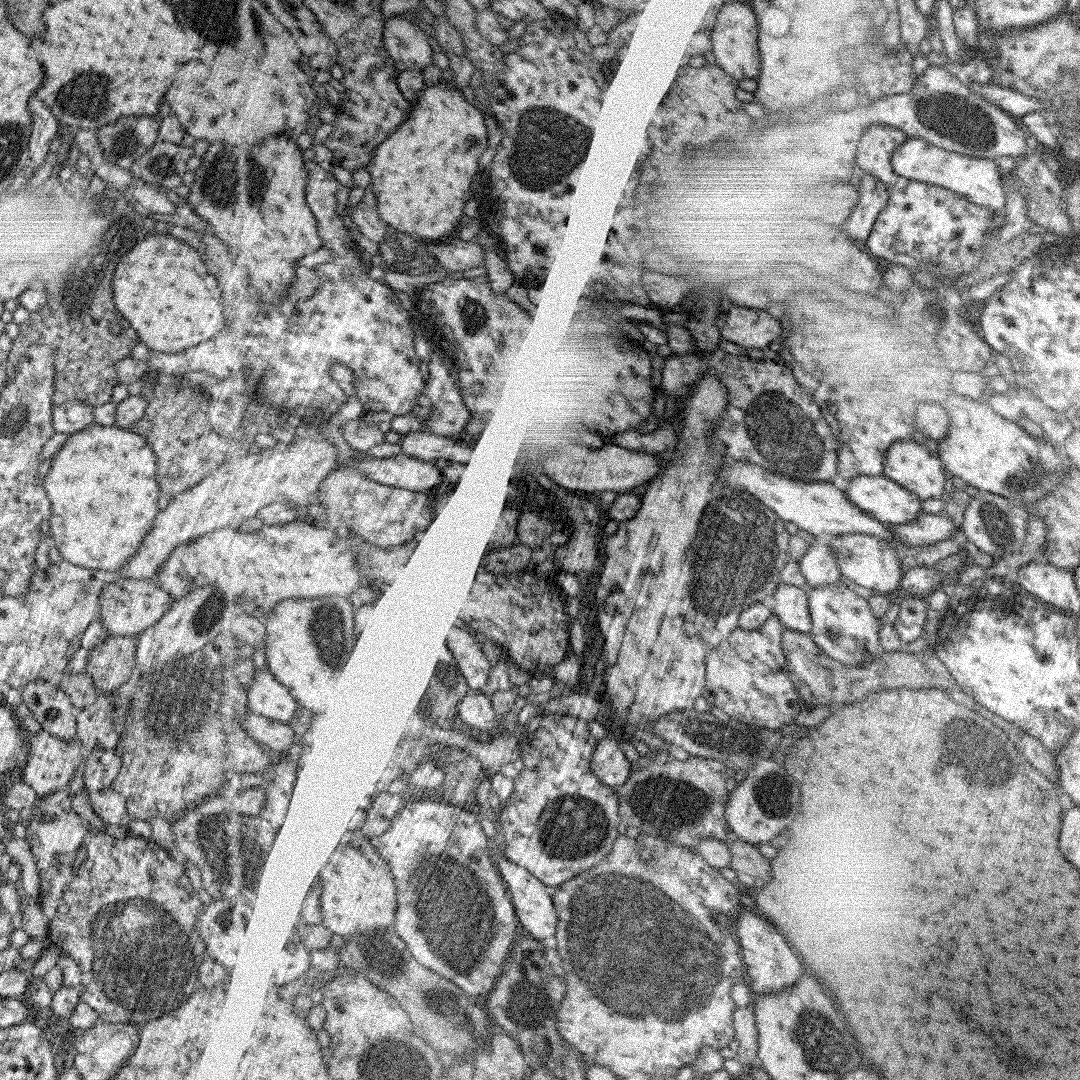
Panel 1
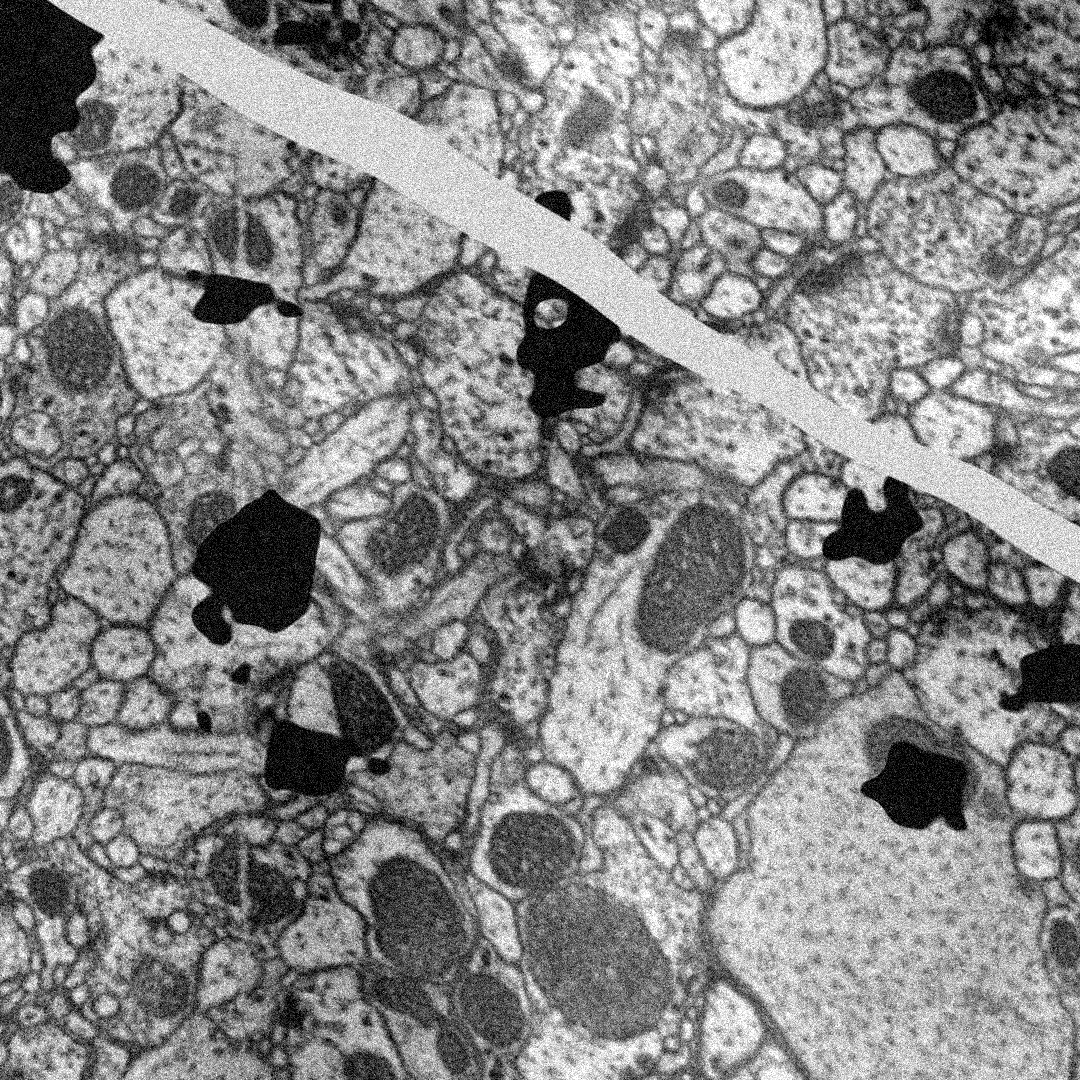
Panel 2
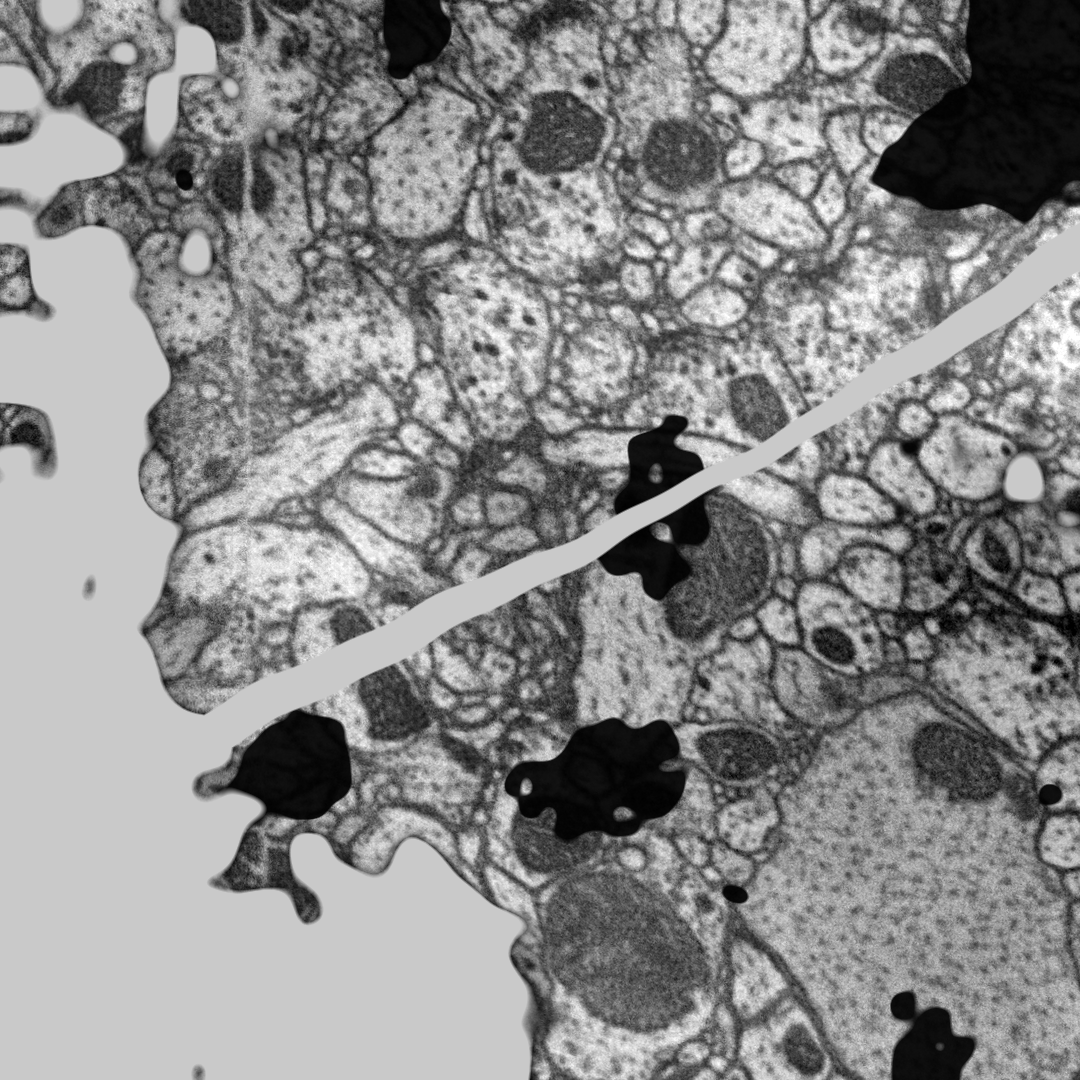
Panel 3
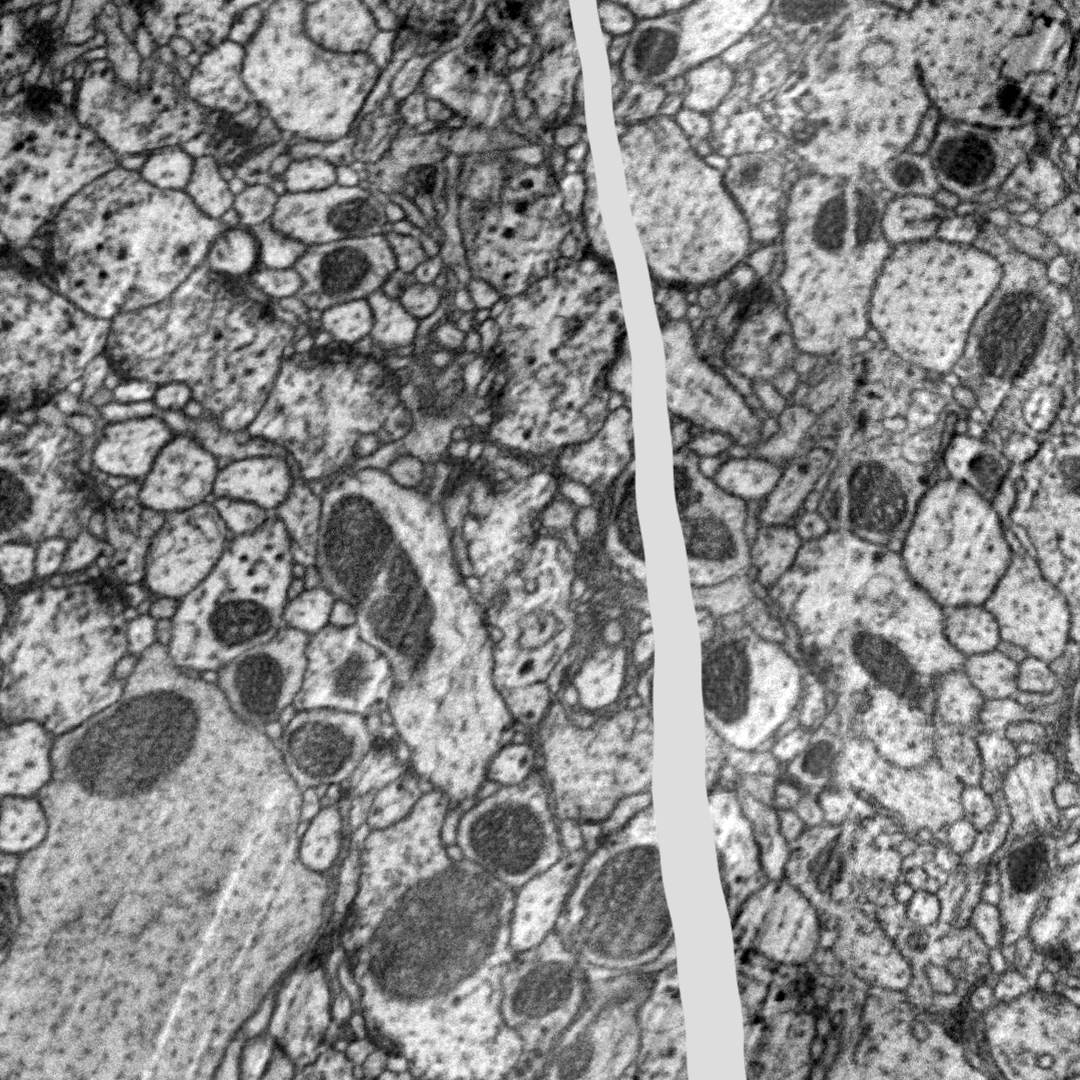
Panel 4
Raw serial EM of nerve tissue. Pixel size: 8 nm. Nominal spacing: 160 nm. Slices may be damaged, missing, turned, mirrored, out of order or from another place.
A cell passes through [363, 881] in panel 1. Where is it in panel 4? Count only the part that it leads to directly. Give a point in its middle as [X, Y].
[776, 922]

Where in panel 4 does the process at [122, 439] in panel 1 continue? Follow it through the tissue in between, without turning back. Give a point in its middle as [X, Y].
[957, 551]

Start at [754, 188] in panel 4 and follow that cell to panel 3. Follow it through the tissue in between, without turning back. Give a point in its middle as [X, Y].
[349, 191]

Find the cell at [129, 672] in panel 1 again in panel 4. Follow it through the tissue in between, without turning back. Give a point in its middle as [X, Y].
[996, 675]

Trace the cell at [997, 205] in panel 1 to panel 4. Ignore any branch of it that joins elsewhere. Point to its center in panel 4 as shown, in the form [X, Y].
[167, 168]

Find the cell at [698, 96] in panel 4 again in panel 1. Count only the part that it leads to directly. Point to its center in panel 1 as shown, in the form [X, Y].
[409, 45]

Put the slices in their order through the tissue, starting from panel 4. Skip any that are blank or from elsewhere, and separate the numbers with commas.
4, 2, 3, 1

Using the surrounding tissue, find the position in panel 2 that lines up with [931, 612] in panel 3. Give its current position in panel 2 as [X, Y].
[905, 608]

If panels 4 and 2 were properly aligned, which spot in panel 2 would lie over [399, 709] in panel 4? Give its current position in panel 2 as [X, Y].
[651, 725]

